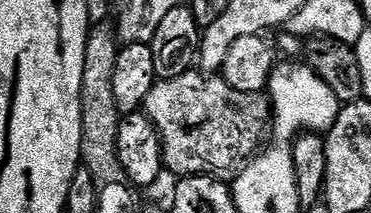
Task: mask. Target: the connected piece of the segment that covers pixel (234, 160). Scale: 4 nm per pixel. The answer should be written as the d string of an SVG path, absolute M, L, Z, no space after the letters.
M200 70L169 80L157 79L150 94L146 94L142 110L156 123L164 147L164 167L169 173L172 171L176 178L205 174L224 178L227 177L227 172L235 173L261 151L265 143L264 135L267 132L269 135L270 125L273 123L272 101L267 95L243 92L230 86L223 75L205 74Z

